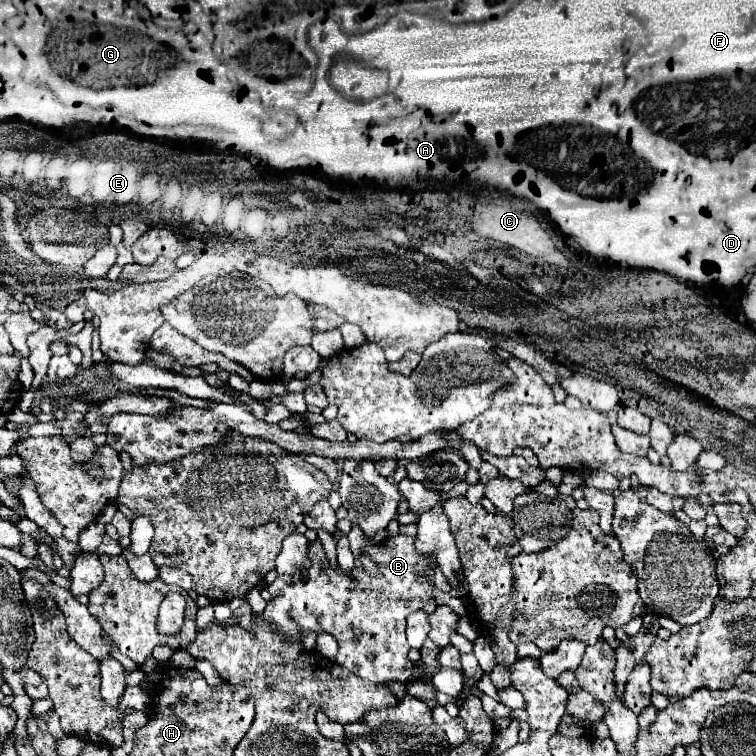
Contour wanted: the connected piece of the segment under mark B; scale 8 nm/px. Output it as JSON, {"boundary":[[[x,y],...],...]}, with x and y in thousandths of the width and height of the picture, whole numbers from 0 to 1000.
{"boundary":[[[530,705],[517,713],[509,713],[509,718],[507,716],[493,718],[488,713],[488,718],[478,726],[478,731],[488,734],[496,742],[499,761],[488,761],[483,753],[472,753],[472,750],[470,750],[470,763],[462,755],[443,755],[430,737],[427,721],[419,713],[411,716],[406,724],[406,737],[411,739],[411,750],[398,753],[388,761],[369,761],[361,769],[361,774],[353,776],[353,779],[358,779],[361,795],[353,798],[348,816],[361,819],[369,840],[377,840],[377,843],[396,845],[396,837],[393,837],[396,832],[398,835],[417,835],[417,837],[422,837],[427,832],[430,837],[438,837],[448,851],[451,880],[483,901],[538,903],[546,893],[549,880],[538,869],[544,856],[536,845],[536,819],[538,819],[538,813],[544,813],[549,808],[560,808],[567,813],[578,806],[573,774],[567,771],[567,761],[578,750],[575,731],[554,731],[549,726],[549,710],[538,710]]]}

